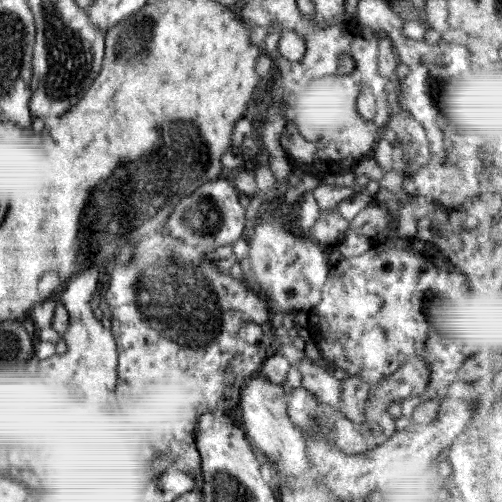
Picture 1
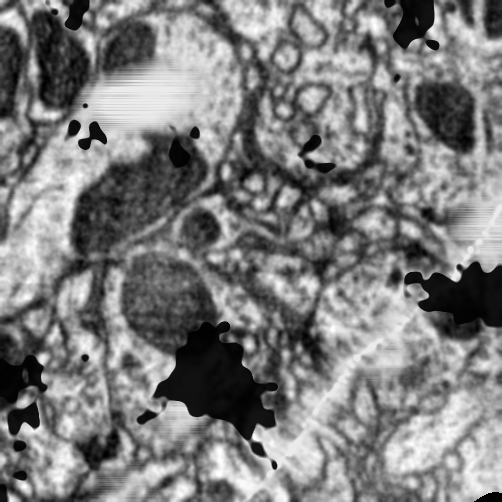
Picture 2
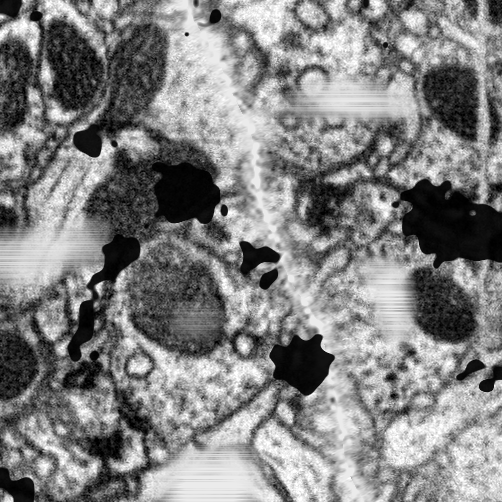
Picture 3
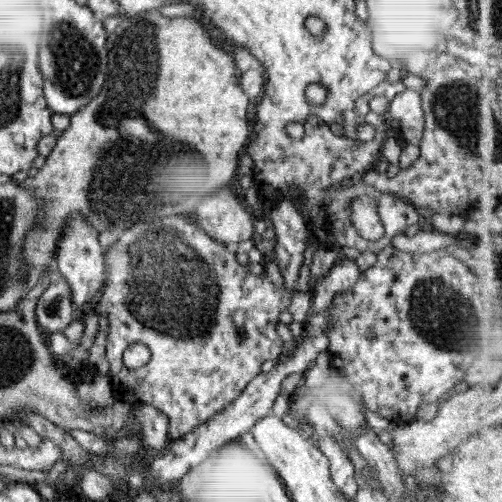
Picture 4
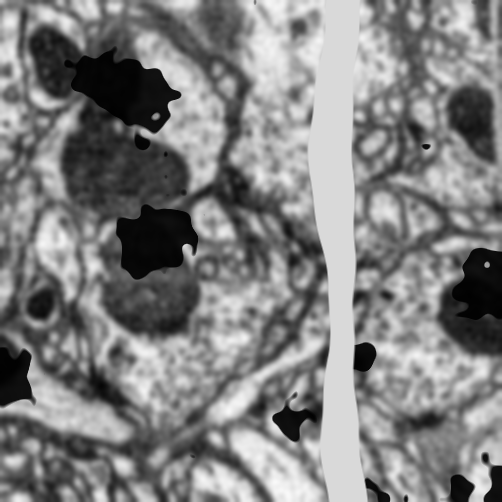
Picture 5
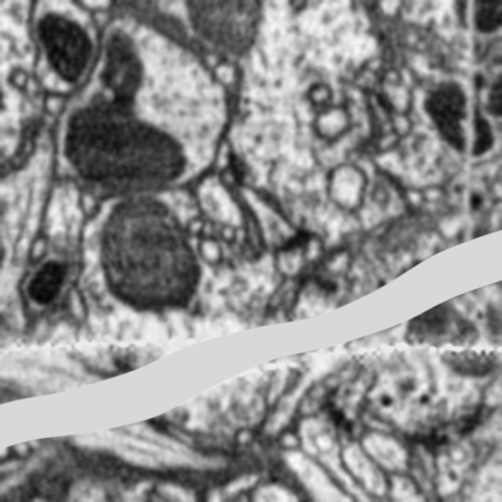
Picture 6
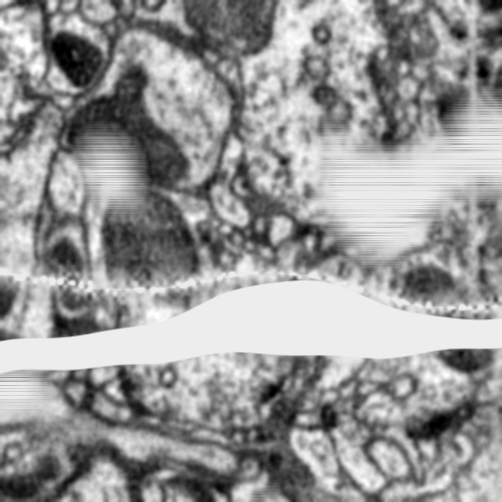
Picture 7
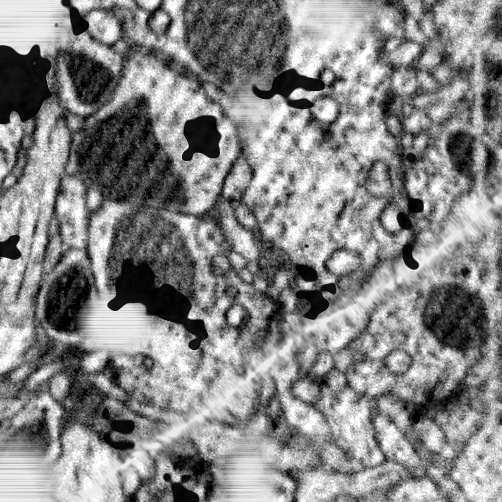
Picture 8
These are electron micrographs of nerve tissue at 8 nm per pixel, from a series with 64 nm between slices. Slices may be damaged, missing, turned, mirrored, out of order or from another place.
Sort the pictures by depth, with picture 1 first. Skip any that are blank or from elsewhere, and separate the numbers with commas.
1, 2, 3, 4, 5, 6, 7, 8

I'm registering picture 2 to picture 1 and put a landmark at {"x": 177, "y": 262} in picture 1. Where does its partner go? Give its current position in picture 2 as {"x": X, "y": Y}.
{"x": 170, "y": 271}

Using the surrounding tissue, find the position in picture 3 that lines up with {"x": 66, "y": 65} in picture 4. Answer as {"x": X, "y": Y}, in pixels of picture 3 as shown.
{"x": 69, "y": 75}

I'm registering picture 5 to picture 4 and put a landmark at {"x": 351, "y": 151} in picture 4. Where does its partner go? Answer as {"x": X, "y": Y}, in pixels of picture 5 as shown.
{"x": 370, "y": 151}

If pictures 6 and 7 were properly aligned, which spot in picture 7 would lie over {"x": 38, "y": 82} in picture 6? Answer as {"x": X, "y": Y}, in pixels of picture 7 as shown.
{"x": 43, "y": 87}

